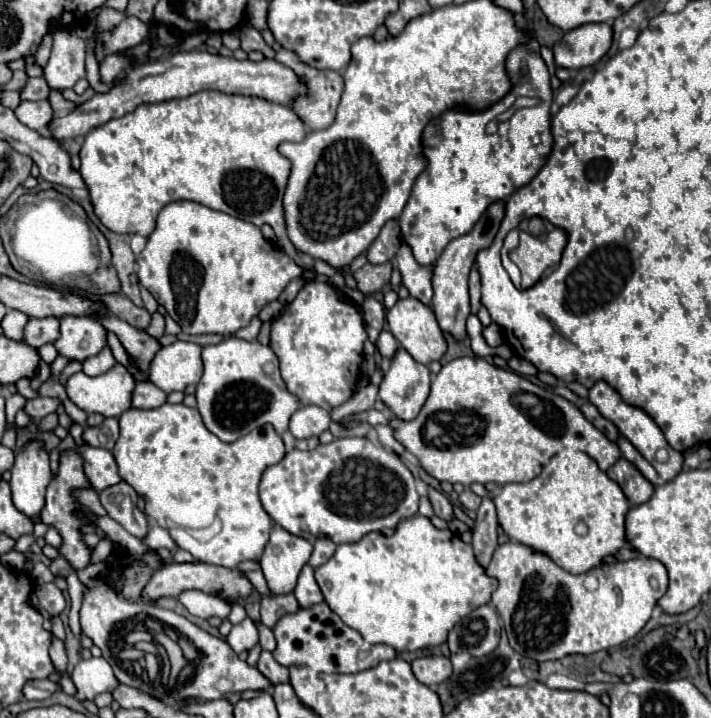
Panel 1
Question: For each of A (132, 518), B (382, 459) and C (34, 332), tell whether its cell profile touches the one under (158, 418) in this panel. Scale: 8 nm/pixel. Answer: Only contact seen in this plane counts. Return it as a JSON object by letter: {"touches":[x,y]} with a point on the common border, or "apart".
{"A":{"touches":[130,486]},"B":{"touches":[259,484]},"C":"apart"}

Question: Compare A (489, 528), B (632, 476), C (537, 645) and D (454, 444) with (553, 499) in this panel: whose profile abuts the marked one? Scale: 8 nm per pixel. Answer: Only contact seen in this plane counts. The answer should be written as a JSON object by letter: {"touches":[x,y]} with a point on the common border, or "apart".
{"A":{"touches":[496,513]},"B":{"touches":[620,488]},"C":{"touches":[551,558]},"D":{"touches":[553,456]}}

